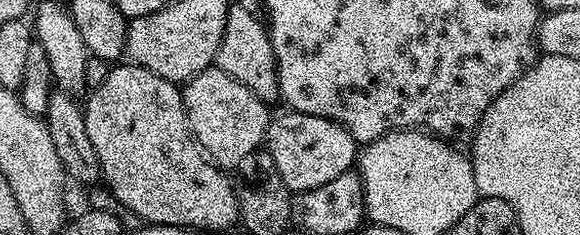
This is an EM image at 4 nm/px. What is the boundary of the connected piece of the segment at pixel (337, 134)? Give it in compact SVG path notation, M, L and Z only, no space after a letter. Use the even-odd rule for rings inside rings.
M289 111L284 114L285 115L279 116L278 119L276 116L276 118L270 122L267 132L267 150L271 157L271 161L275 161L275 169L279 173L279 177L283 177L283 185L287 185L290 192L296 193L299 191L306 191L307 189L319 189L319 185L327 185L327 181L335 181L335 177L339 177L339 173L347 173L351 170L359 155L359 145L351 137L351 133L347 128L341 126L340 123L336 123L333 119L324 119L323 117L315 117L314 115L304 115L298 111Z

